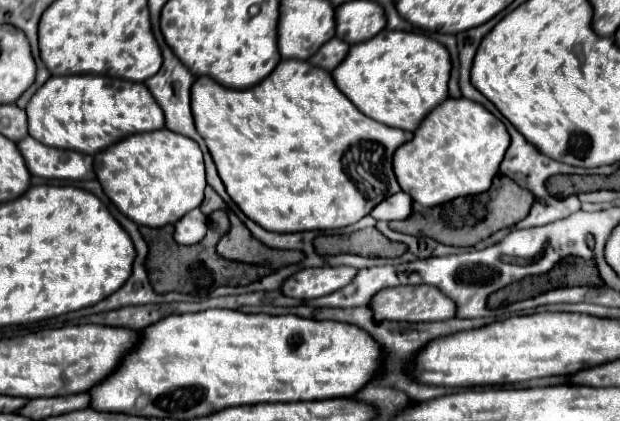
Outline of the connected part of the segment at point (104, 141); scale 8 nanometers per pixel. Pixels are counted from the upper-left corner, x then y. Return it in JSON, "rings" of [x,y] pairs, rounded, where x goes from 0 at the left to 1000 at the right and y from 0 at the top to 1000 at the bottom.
{"rings":[[[82,181],[44,247],[47,323],[73,347],[156,366],[205,323],[266,304],[266,271],[234,200],[176,181]]]}

